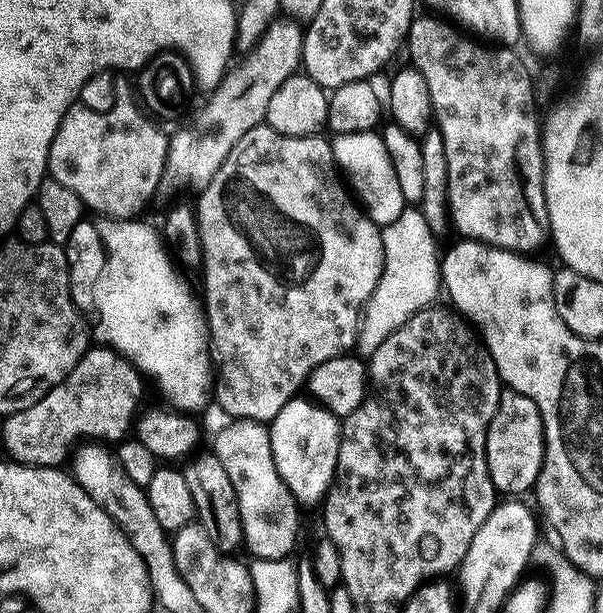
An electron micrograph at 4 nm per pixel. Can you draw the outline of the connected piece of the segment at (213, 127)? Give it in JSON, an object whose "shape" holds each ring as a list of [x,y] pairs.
{"shape":[[[276,21],[271,25],[262,40],[227,70],[218,88],[207,98],[210,100],[195,113],[194,120],[174,136],[169,136],[166,168],[158,183],[159,196],[174,199],[181,191],[200,193],[210,184],[212,177],[216,177],[220,165],[224,165],[228,153],[232,153],[232,145],[236,145],[248,129],[265,120],[272,93],[284,85],[289,75],[299,70],[302,61],[303,30],[295,22],[282,22],[286,21]]]}

